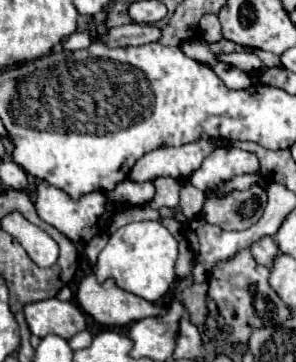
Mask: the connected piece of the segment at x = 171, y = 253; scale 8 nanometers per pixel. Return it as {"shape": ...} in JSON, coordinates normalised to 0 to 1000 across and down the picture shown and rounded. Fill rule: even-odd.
{"shape":[[[443,613],[416,630],[402,630],[389,646],[375,646],[361,680],[334,702],[321,762],[334,779],[382,768],[409,801],[443,807],[443,812],[490,823],[503,834],[530,834],[578,796],[578,785],[591,773],[591,757],[584,757],[591,718],[598,718],[598,663],[571,646],[571,635],[551,619],[537,619],[537,613]]]}

